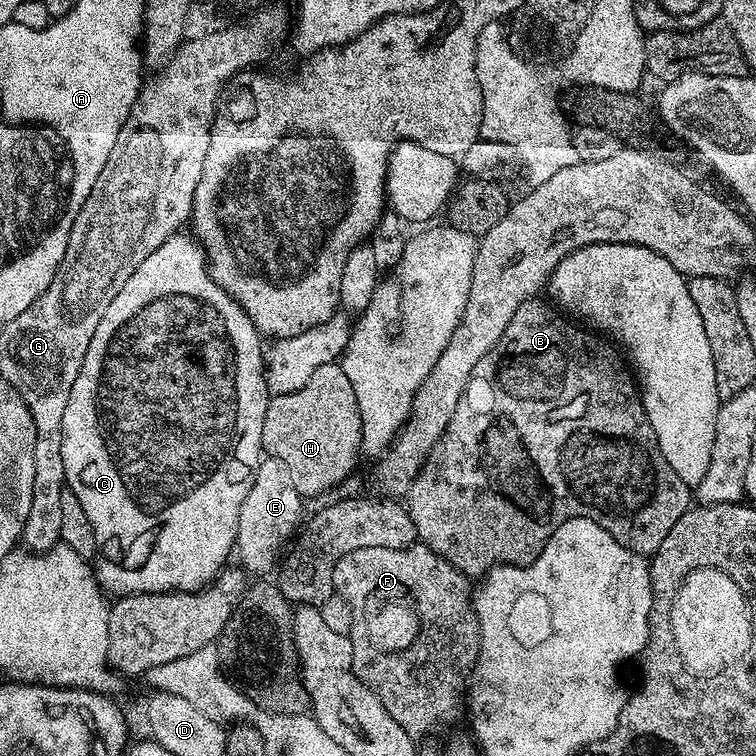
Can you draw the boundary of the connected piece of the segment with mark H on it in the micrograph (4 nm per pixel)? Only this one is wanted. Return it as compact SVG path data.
M339 363L327 364L326 366L318 366L318 370L314 370L314 374L310 374L310 378L306 378L306 386L302 386L302 390L294 390L290 394L282 394L281 396L272 396L266 406L266 418L262 418L262 449L268 456L281 459L286 462L287 468L291 471L291 479L300 495L304 498L309 496L320 496L323 492L328 492L331 488L336 488L352 471L356 468L356 463L362 460L362 418L358 414L358 398L354 398L354 386L350 386L350 378L346 378L346 374L340 369Z

